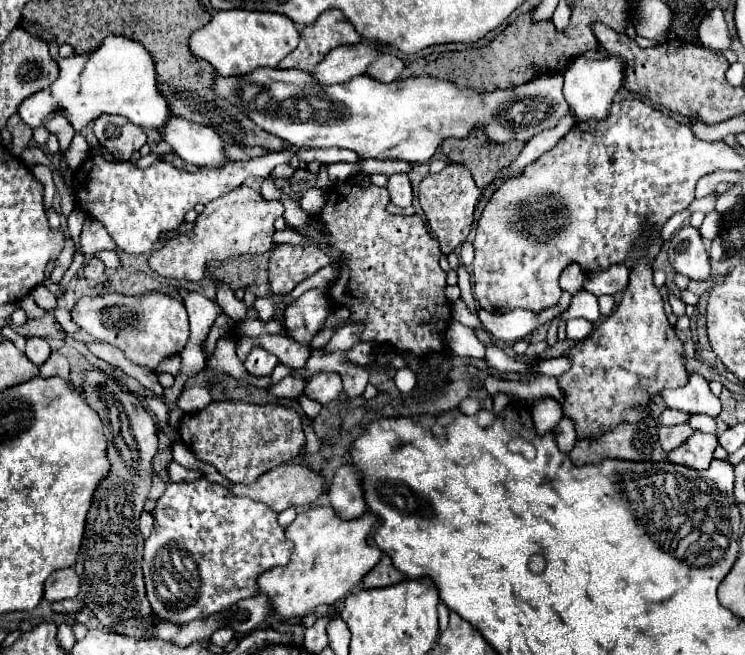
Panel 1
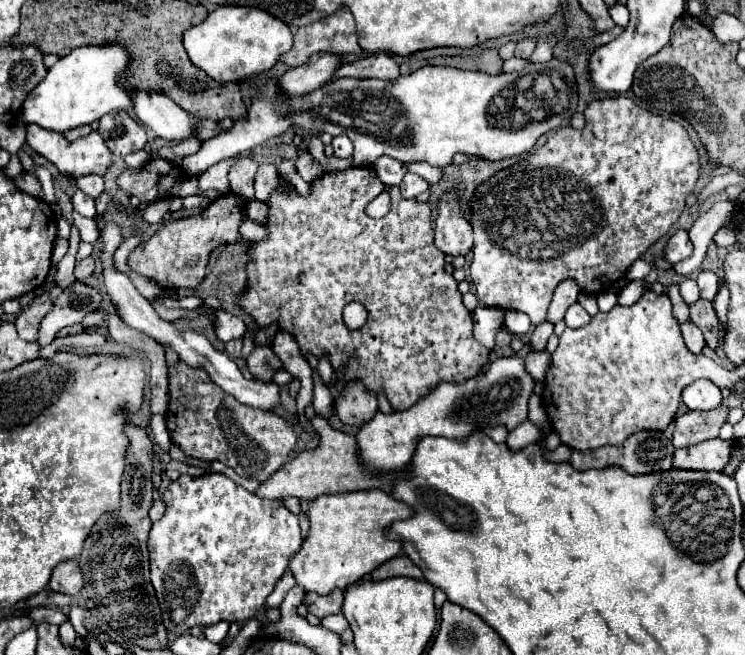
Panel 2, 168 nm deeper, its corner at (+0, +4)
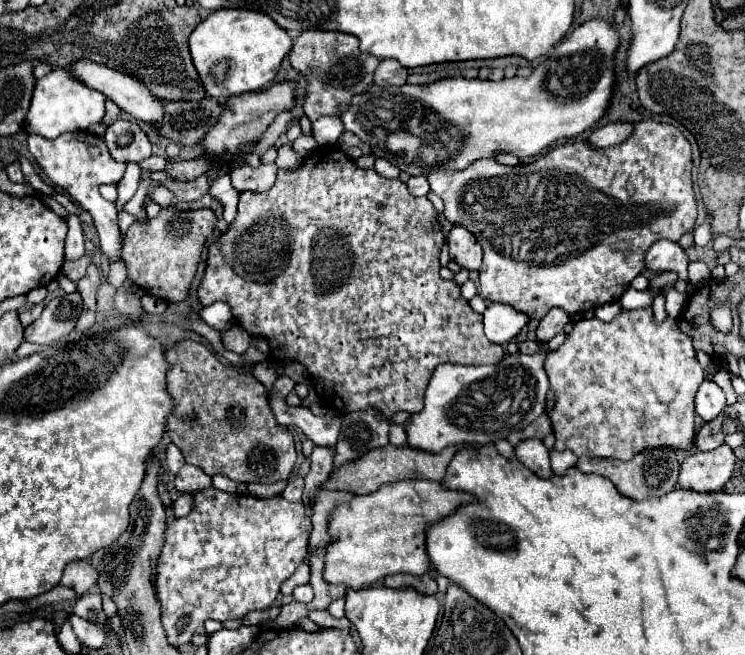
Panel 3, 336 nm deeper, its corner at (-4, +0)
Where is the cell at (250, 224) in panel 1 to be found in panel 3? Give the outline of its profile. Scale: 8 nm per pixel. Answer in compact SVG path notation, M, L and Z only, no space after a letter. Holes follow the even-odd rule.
M163 209L157 217L145 223L135 221L123 239L123 261L127 263L129 279L145 293L163 301L183 301L189 295L191 281L201 261L203 243L211 237L217 217L211 209L175 211Z

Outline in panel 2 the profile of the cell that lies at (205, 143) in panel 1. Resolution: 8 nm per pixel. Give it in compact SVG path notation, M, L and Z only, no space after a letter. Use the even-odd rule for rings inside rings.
M131 89L131 97L133 97L133 111L139 117L139 121L151 127L159 137L183 141L195 135L193 115L181 109L175 101L171 101L163 93Z

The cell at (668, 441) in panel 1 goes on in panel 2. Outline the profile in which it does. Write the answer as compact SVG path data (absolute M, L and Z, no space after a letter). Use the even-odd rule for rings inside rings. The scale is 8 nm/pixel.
M719 405L717 409L711 411L689 411L677 417L673 431L673 445L689 447L719 437L719 429L727 423L727 413L729 407Z

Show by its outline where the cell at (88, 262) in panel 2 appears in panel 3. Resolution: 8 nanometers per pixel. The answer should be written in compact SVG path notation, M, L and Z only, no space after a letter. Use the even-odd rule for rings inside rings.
M87 253L87 255L83 255L83 257L77 259L77 261L65 261L61 273L65 273L71 281L77 283L77 281L85 275L85 271L87 271L87 267L89 267L91 263L93 263L93 257Z

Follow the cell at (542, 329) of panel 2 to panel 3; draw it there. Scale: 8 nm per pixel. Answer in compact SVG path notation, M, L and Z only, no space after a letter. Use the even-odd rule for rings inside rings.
M539 341L539 351L533 355L505 355L497 365L463 367L441 363L429 381L425 407L411 415L405 425L407 447L439 453L449 445L493 445L509 433L527 427L545 413L545 395L549 389L543 369L547 345Z

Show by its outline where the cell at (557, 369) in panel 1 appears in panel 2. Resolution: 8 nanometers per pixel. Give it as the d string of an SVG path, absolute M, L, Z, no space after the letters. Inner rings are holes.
M531 353L531 355L527 357L527 371L531 373L533 379L543 381L547 369L551 367L549 361L551 361L551 355L549 355L549 353Z

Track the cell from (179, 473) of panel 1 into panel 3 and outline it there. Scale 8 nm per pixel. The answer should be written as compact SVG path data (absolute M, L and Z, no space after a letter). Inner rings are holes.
M183 465L181 471L175 477L175 487L183 493L193 493L197 489L205 489L211 487L211 477L205 475L201 469L197 469L195 465Z

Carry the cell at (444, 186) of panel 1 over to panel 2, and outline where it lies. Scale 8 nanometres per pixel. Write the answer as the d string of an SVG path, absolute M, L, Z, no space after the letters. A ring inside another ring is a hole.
M453 193L439 197L439 215L435 221L435 247L445 255L467 255L473 247L473 231L461 213Z

